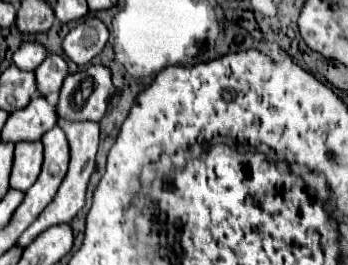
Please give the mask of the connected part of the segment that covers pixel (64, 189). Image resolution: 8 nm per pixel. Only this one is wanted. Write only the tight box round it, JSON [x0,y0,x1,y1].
[19,118,99,246]

